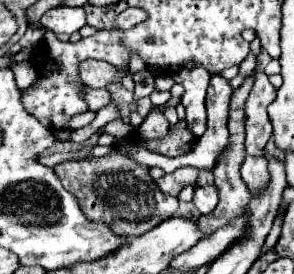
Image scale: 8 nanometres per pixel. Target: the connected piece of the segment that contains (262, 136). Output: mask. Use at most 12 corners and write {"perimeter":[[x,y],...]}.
{"perimeter":[[259,71],[245,103],[245,149],[263,155],[277,89]]}

